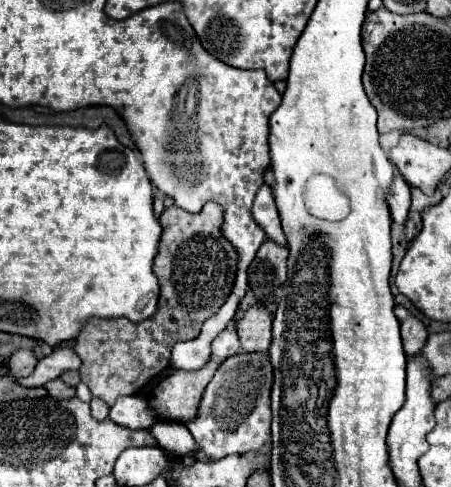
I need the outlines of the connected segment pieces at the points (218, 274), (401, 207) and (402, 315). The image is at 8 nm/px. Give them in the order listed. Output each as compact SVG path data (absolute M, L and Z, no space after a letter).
M207 201L199 213L189 213L189 211L179 209L177 205L171 205L161 213L159 223L163 227L163 235L161 235L161 243L159 243L159 253L155 257L155 273L157 273L159 285L161 285L157 313L141 323L133 323L129 319L91 319L83 327L83 331L75 343L75 351L83 361L81 381L89 387L93 397L103 399L109 407L115 403L117 397L133 395L151 377L161 373L169 365L171 347L177 341L187 341L187 339L197 337L205 319L209 319L211 315L215 315L219 311L219 307L227 301L227 297L235 285L239 253L221 233L223 209L215 201Z
M395 175L395 181L391 183L389 189L389 209L391 209L391 219L395 223L405 223L407 213L409 213L409 203L411 203L411 195L409 195L409 185L407 181L401 179L401 175Z
M395 305L395 315L401 323L401 339L403 339L405 353L407 355L419 353L427 341L427 335L429 335L425 325L403 305Z

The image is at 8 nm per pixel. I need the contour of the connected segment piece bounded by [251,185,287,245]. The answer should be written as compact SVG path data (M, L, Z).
M261 185L259 193L255 195L253 201L253 219L255 223L265 231L267 239L277 243L277 245L285 245L285 235L281 229L281 221L279 221L279 213L275 209L275 201L271 197L271 187L269 185Z

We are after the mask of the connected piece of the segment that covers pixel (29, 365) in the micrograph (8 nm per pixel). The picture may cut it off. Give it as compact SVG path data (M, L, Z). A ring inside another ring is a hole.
M17 349L15 353L11 353L11 357L7 361L9 373L15 379L21 379L21 377L31 375L31 371L35 369L35 365L37 365L37 357L29 349Z

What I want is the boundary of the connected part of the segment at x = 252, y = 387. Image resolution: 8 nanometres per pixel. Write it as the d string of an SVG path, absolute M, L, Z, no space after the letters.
M239 353L225 359L203 393L197 419L187 423L197 451L209 459L221 459L231 453L249 453L271 445L271 385L273 369L267 353Z

